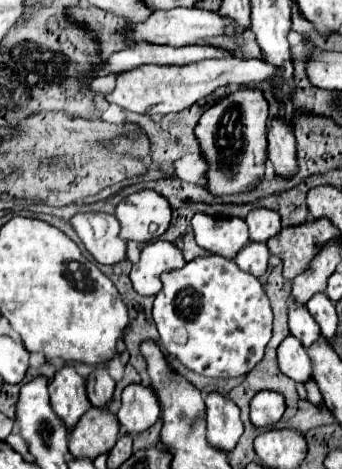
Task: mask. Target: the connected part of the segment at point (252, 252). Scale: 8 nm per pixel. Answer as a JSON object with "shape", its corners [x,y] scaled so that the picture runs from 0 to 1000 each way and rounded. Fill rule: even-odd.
{"shape":[[[725,514],[702,531],[702,539],[690,544],[684,557],[708,578],[725,578],[725,582],[743,582],[749,591],[760,591],[784,569],[784,548],[789,548],[789,535],[784,535],[778,518]]]}

